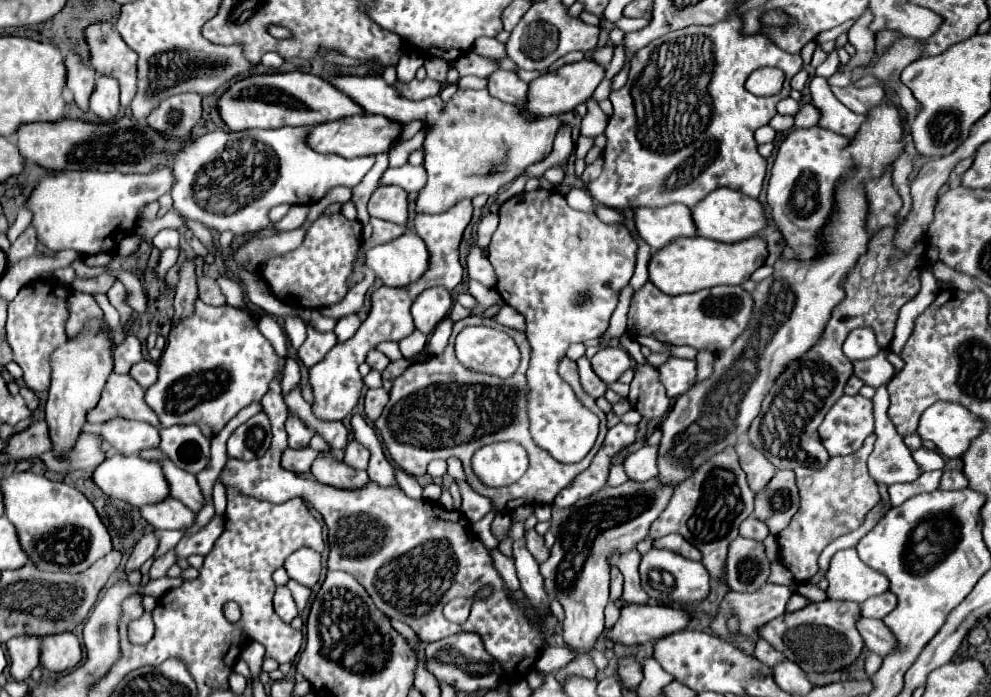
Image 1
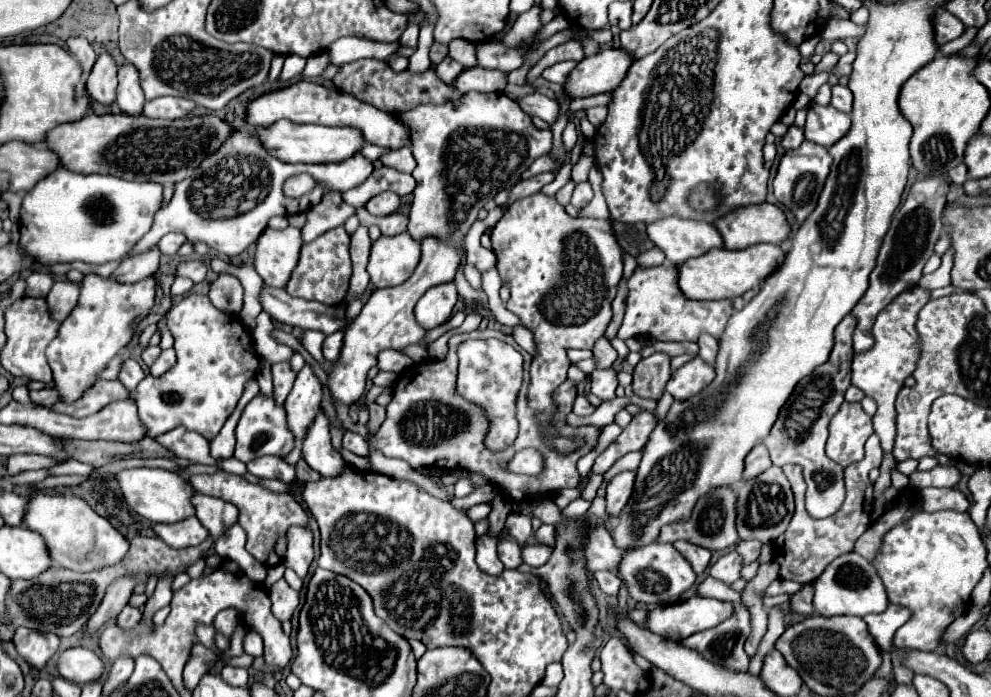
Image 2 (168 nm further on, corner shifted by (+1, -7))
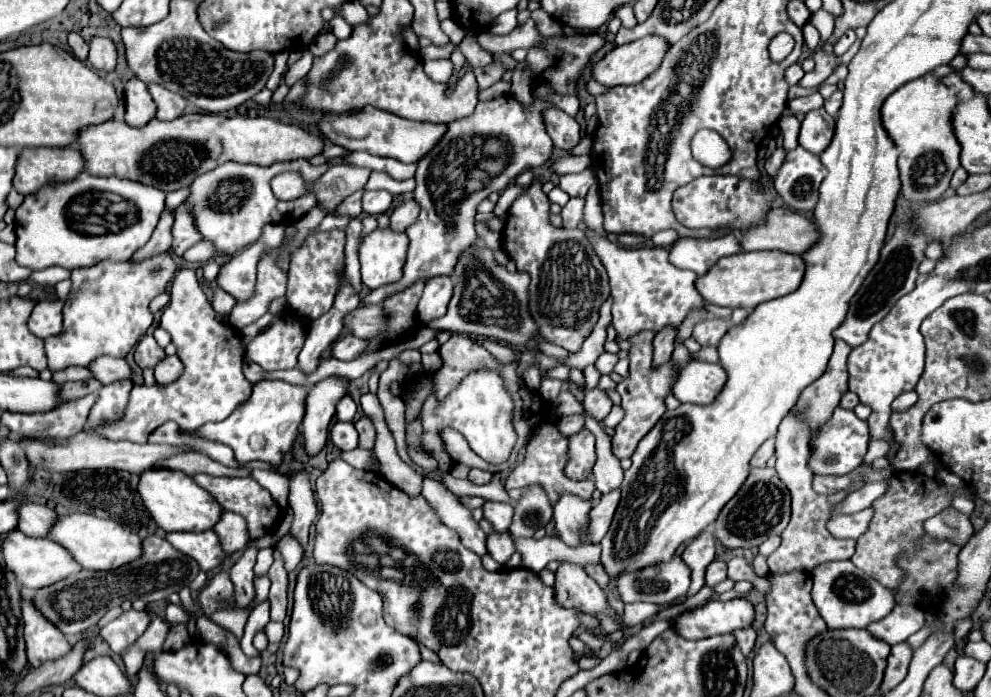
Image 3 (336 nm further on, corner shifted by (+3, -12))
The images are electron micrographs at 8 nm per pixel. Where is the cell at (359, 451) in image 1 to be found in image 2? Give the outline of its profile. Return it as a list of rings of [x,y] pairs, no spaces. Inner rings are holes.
[[[354,431],[344,433],[344,447],[360,457],[368,457],[368,443]]]

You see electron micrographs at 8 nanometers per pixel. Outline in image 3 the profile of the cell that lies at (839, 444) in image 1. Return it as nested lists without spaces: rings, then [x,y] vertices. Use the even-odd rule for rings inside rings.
[[[836,408],[832,418],[820,426],[820,432],[816,434],[816,444],[810,450],[808,468],[812,468],[812,474],[818,476],[842,476],[852,472],[856,466],[862,464],[864,454],[868,450],[870,442],[870,430],[864,420],[860,420],[852,410]]]

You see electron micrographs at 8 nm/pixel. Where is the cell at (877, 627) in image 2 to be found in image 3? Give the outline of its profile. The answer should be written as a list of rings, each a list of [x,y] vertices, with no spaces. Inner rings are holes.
[[[896,604],[884,620],[872,622],[866,630],[878,638],[888,642],[890,646],[904,642],[908,636],[918,632],[924,626],[924,610],[918,606],[900,606]]]

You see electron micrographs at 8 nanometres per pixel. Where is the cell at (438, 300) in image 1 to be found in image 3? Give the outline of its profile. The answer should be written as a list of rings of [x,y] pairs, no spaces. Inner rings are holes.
[[[434,276],[430,280],[426,280],[420,304],[418,304],[418,316],[424,322],[430,322],[432,318],[444,316],[446,306],[452,298],[452,280],[448,276]]]

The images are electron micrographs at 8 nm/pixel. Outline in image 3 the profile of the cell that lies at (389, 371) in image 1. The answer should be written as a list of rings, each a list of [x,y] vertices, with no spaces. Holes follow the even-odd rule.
[[[347,394],[338,402],[336,406],[335,417],[339,421],[352,421],[355,416],[355,412],[356,412],[355,402],[350,397],[350,395]]]

